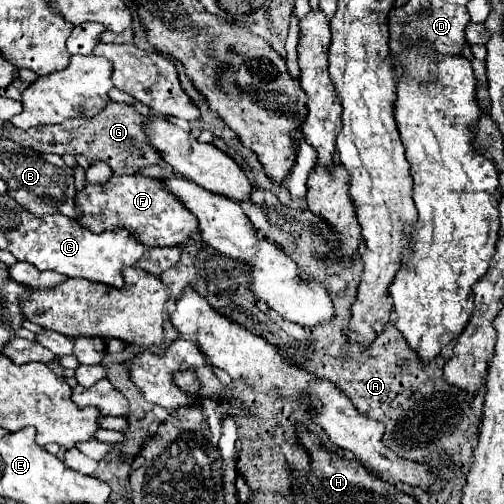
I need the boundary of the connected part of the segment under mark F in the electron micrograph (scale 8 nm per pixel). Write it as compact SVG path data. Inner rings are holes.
M112 175L106 183L86 183L82 191L76 193L76 209L80 211L80 219L76 221L86 227L92 233L112 231L112 229L126 229L132 233L134 239L138 239L144 247L176 247L184 243L192 233L198 231L196 217L168 191L162 189L162 183L158 179L150 179L144 175Z

